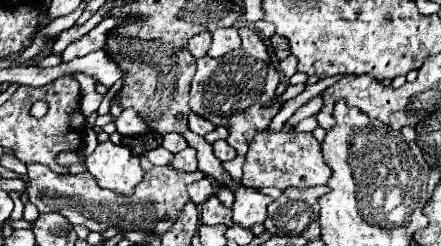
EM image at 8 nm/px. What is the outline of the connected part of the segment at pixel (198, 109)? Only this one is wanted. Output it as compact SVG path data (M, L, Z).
M240 27L240 37L240 49L218 59L204 57L196 61L198 71L192 81L190 107L196 115L208 119L216 127L226 127L230 131L226 141L238 151L238 155L244 155L252 137L270 125L272 117L282 109L284 101L276 93L280 73L272 65L264 41L250 27Z

